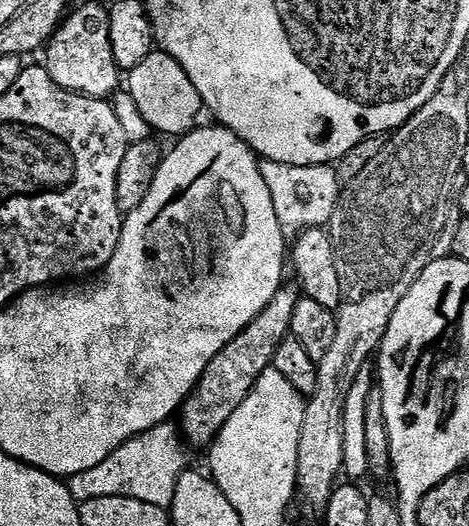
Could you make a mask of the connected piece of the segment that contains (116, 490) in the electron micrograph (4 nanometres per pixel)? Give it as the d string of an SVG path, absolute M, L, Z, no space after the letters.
M175 423L159 424L118 446L106 462L98 462L98 466L82 470L82 474L67 477L66 483L77 502L94 498L134 498L168 510L174 502L179 476L186 469L184 448L185 441Z

